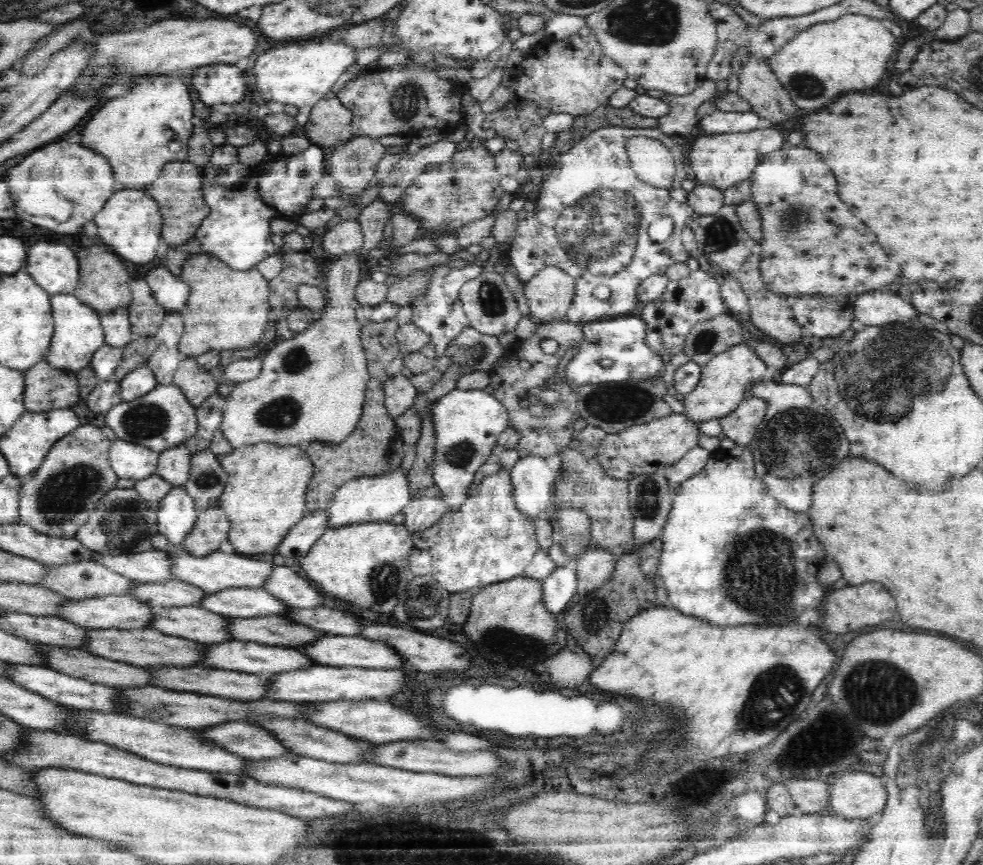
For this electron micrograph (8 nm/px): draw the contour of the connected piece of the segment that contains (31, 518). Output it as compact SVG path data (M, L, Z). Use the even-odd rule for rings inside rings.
M90 424L80 425L60 438L47 452L42 466L22 477L18 490L20 521L49 536L75 538L101 499L116 487L118 476L109 463L111 444L100 427Z

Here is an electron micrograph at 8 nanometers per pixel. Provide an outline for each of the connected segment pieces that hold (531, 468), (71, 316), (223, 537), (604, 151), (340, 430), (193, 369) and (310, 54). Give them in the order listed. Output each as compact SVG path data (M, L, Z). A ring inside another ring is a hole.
M520 456L510 471L511 498L518 511L530 519L542 517L552 500L551 488L557 471L551 470L542 456Z
M73 293L54 294L53 321L55 325L52 346L45 356L54 368L76 372L91 364L94 353L105 344L105 330L102 329L100 314L84 304Z
M217 506L200 510L194 529L188 533L183 548L194 556L220 551L220 545L228 541L231 523L228 516Z
M604 126L591 132L576 146L555 158L554 170L540 182L535 209L525 219L517 222L515 234L509 241L509 257L512 266L518 272L518 280L526 283L546 267L558 267L574 277L575 296L566 315L566 321L586 323L604 316L618 316L618 314L633 312L638 304L637 288L646 278L657 274L664 275L668 267L686 262L689 258L683 245L681 232L691 224L693 208L670 197L670 190L676 190L681 186L682 180L690 176L688 167L685 165L685 149L658 128ZM636 136L659 140L672 151L676 162L676 173L670 187L657 188L637 178L631 168L626 150L628 139ZM660 216L670 216L674 220L674 229L666 240L653 242L648 237L648 226ZM534 248L540 248L545 252L544 255L534 254ZM600 284L610 288L610 297L605 300L600 300L594 295L594 290Z
M352 251L349 253L341 254L337 261L335 261L326 273L326 280L323 288L325 289L326 297L328 298L328 308L326 312L322 314L322 318L314 324L314 326L308 326L308 330L303 330L302 334L298 334L296 338L285 339L284 342L276 344L272 347L272 350L266 354L264 358L264 366L259 370L258 376L252 380L242 381L240 384L235 385L234 390L226 397L227 407L223 412L223 420L220 426L223 432L224 438L230 441L230 444L234 448L240 448L242 446L250 444L258 444L260 442L269 442L270 444L280 445L298 445L300 442L308 441L328 443L329 445L337 445L357 427L358 421L361 419L363 406L365 402L365 390L369 384L370 373L367 368L367 358L365 355L365 349L361 343L362 320L356 320L356 312L350 308L350 302L355 299L356 287L360 280L362 269L360 267L359 254Z
M184 357L173 376L172 383L180 385L189 403L196 409L204 404L204 400L212 395L219 385L219 381L215 380L208 370L197 364L195 357Z
M318 40L306 44L290 44L284 48L270 50L262 54L254 64L254 84L260 96L267 103L280 102L298 108L295 116L298 128L309 122L314 106L330 92L332 85L342 76L349 66L356 64L358 46L347 42Z

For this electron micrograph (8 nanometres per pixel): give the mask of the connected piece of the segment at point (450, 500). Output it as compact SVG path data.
M451 389L430 405L430 420L434 426L435 450L431 474L444 503L458 511L469 499L477 470L490 458L499 434L509 427L506 408L484 389Z

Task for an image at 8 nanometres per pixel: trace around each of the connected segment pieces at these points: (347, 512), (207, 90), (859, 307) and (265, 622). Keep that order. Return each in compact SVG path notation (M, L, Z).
M404 469L377 477L352 479L336 490L326 510L329 510L329 528L348 527L352 523L391 521L394 515L403 513L410 504L410 483Z
M212 64L196 69L191 83L200 102L212 107L219 103L242 102L248 90L246 78L244 71L230 64Z
M870 291L850 302L856 320L865 326L880 326L889 322L916 318L917 308L902 300L898 292Z
M286 616L226 617L225 630L235 640L256 642L284 647L286 644L302 644L302 640L314 640L322 632L310 632L302 624Z

